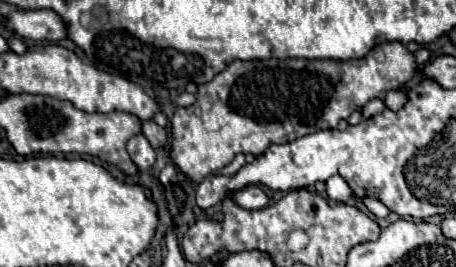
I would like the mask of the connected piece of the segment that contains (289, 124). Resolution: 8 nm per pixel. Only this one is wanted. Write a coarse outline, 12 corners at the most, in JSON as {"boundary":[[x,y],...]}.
{"boundary":[[236,60],[172,118],[192,180],[336,126],[416,74],[360,60]]}

